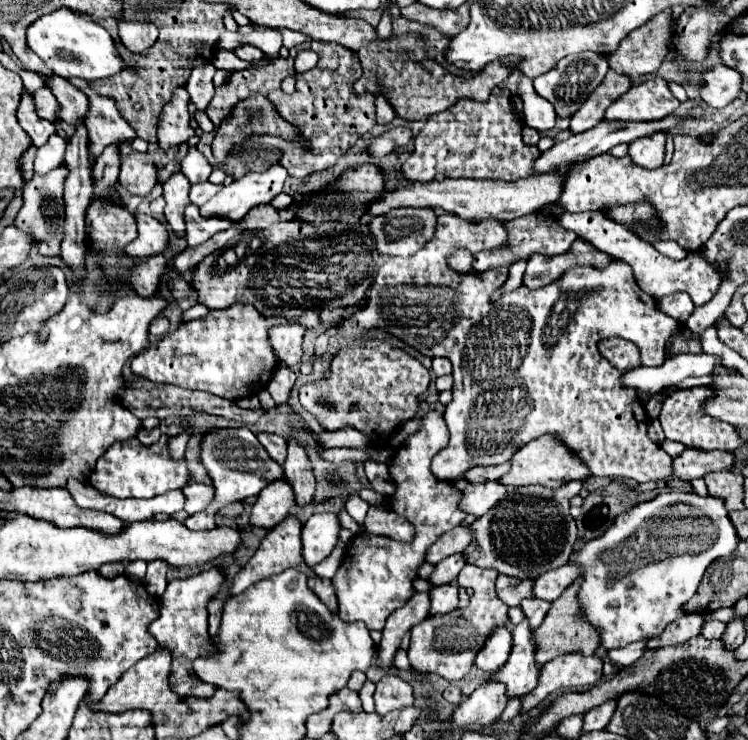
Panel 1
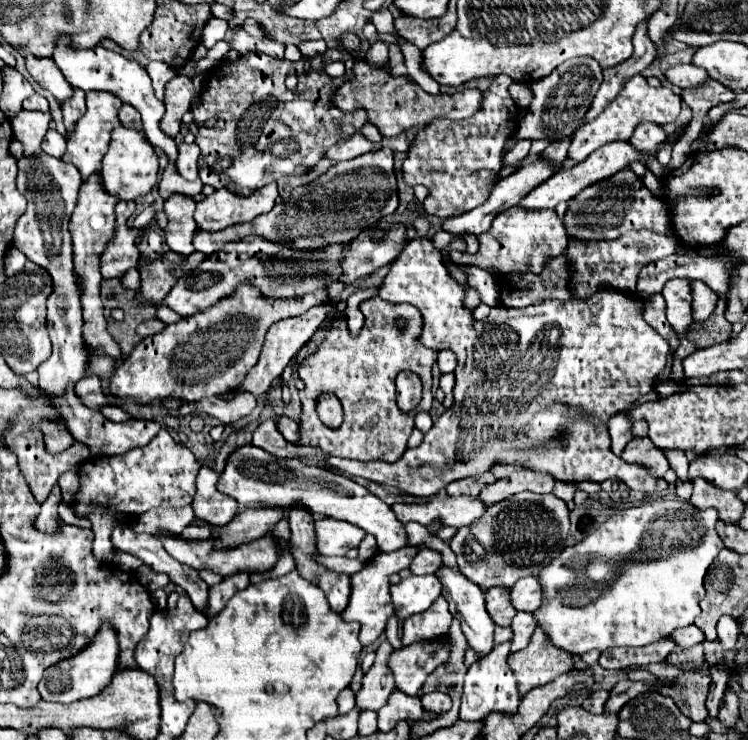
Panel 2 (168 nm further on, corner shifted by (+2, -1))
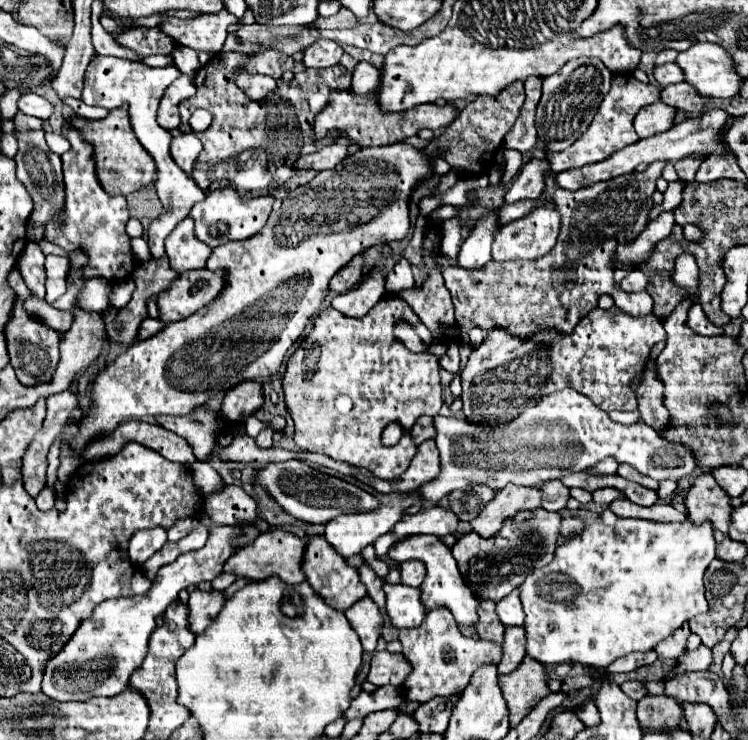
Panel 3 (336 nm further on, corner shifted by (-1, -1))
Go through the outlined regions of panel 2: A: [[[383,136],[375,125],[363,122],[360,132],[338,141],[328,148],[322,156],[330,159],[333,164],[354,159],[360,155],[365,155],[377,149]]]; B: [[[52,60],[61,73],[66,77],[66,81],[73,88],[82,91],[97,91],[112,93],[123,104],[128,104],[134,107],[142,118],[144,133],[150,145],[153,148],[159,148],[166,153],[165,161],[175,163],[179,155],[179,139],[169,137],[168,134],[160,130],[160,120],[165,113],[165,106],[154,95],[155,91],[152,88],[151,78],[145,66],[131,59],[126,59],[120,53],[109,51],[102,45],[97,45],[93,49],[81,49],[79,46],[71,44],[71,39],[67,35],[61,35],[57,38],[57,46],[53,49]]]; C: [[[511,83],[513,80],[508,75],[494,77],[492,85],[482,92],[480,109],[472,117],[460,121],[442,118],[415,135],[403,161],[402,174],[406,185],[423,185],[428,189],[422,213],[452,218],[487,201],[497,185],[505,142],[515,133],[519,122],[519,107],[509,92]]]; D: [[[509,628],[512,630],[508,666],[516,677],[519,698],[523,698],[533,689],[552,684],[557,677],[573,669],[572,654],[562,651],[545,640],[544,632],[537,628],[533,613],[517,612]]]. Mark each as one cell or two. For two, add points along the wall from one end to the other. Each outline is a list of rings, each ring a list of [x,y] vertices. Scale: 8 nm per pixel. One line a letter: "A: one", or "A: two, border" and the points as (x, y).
A: two, border (358, 132), (368, 140), (377, 146)
B: one
C: one
D: two, border (536, 627), (527, 645), (510, 654)

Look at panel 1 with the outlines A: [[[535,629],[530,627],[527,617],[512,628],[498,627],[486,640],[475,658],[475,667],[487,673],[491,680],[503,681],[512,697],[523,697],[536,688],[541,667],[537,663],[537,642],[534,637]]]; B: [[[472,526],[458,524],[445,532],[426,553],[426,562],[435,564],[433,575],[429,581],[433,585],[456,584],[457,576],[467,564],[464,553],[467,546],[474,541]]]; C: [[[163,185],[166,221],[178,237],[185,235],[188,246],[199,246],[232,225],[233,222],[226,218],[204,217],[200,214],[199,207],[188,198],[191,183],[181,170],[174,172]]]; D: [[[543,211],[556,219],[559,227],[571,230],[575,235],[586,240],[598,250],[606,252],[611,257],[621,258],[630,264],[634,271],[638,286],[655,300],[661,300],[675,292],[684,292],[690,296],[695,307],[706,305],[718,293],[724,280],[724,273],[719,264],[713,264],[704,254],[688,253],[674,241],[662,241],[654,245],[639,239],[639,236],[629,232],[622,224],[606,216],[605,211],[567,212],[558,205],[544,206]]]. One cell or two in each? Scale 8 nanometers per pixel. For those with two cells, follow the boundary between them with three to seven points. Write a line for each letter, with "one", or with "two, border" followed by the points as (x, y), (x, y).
A: two, border (511, 628), (512, 646), (509, 657), (504, 665), (489, 677)
B: two, border (463, 552), (451, 553), (437, 565)
C: two, border (191, 203), (183, 211), (185, 234)
D: two, border (653, 247), (673, 259), (680, 259), (689, 253)

